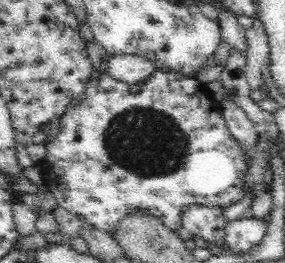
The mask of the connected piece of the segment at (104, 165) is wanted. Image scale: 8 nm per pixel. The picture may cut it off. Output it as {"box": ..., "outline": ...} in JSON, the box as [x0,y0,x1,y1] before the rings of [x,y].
{"box":[44,71,252,234],"outline":[[[93,71],[82,102],[71,103],[65,109],[55,139],[44,144],[44,159],[57,185],[51,189],[57,205],[89,225],[113,234],[122,217],[141,210],[155,214],[169,229],[177,231],[182,227],[180,211],[183,206],[199,204],[225,208],[245,197],[252,190],[245,185],[249,164],[245,163],[226,121],[220,113],[215,113],[217,104],[211,103],[212,99],[199,79],[177,71],[155,73],[135,87],[107,72]]]}

